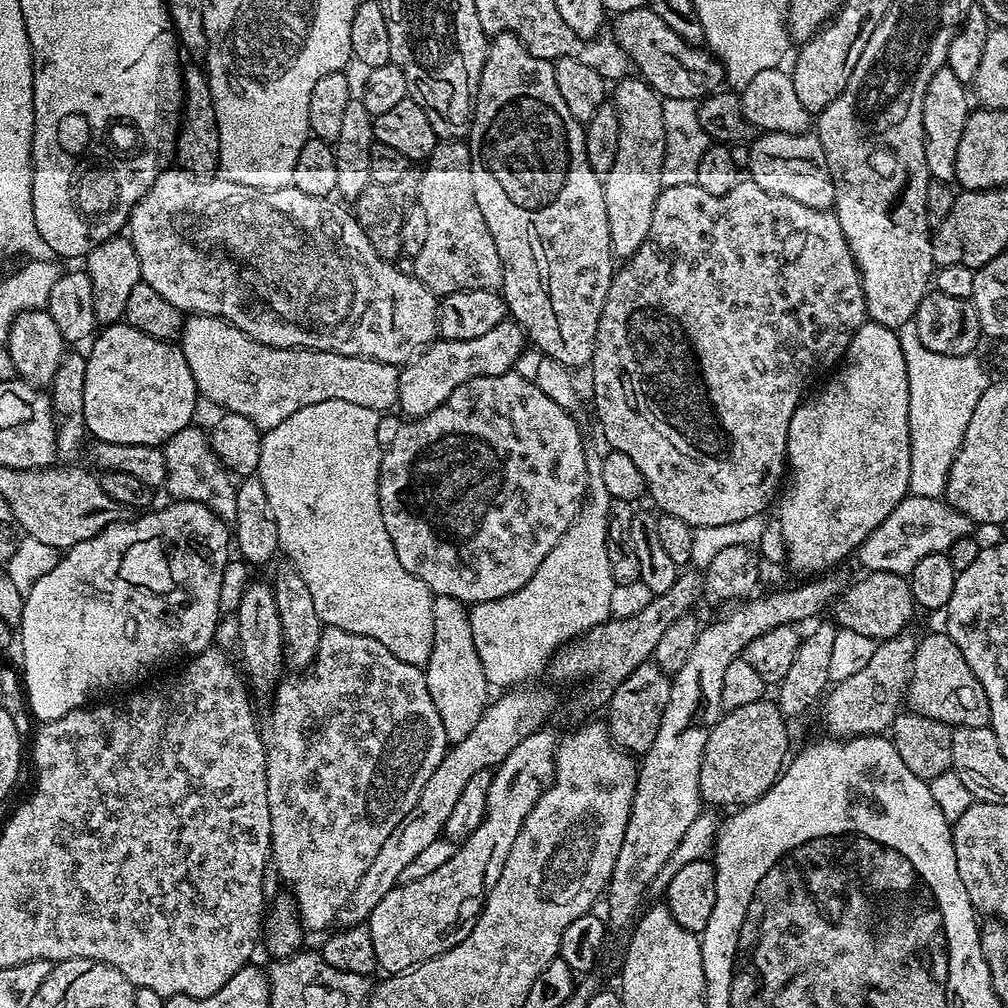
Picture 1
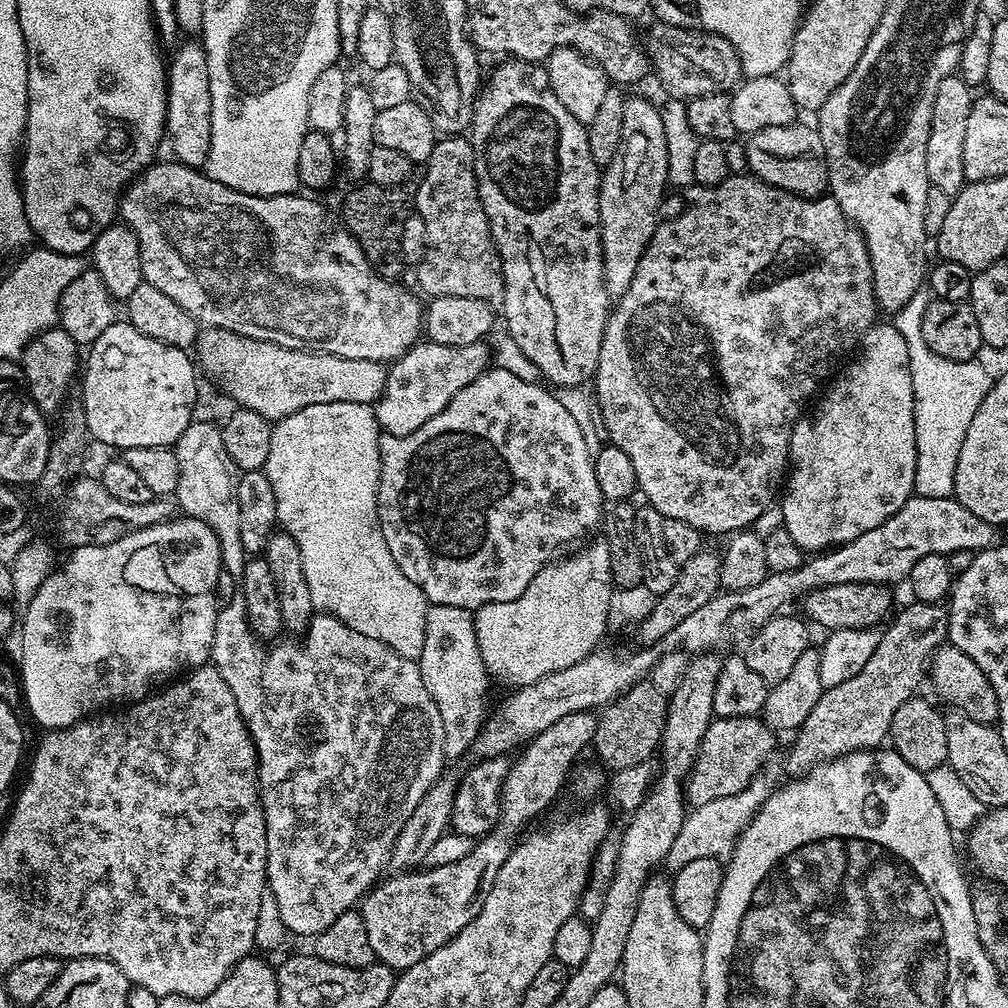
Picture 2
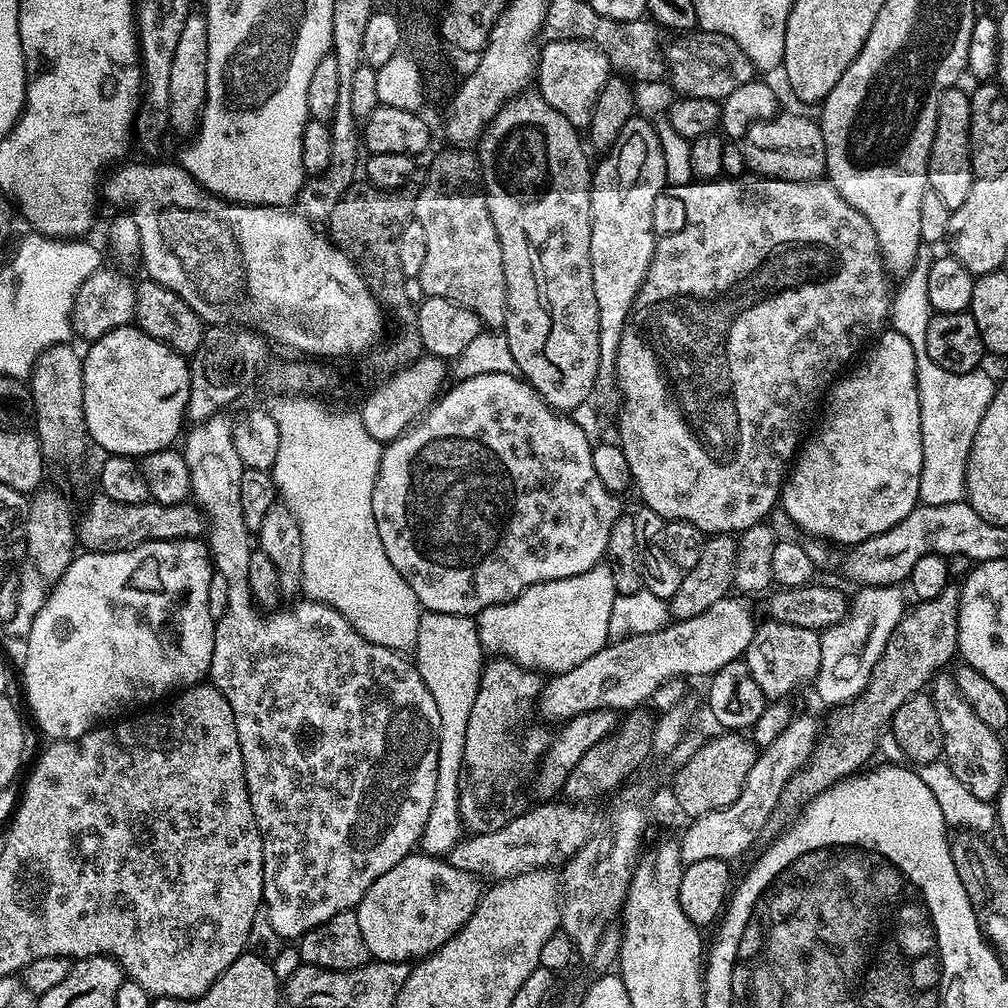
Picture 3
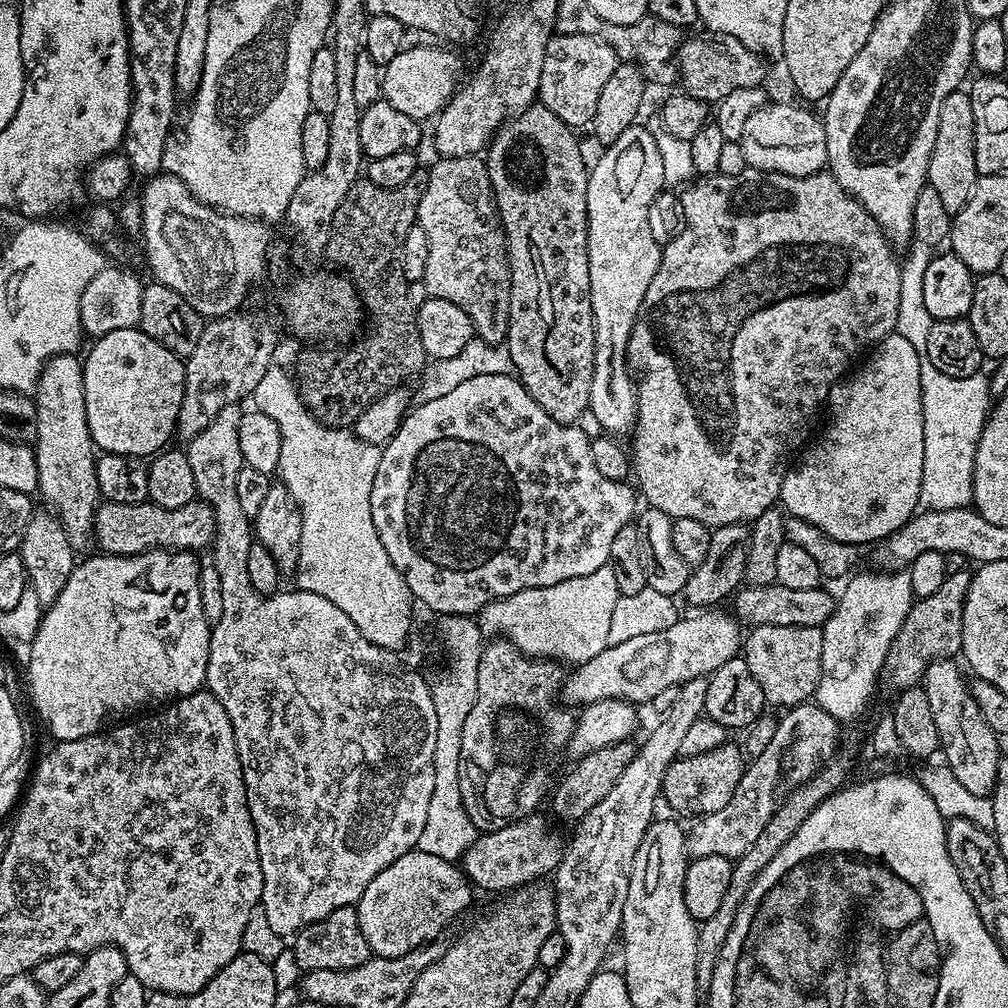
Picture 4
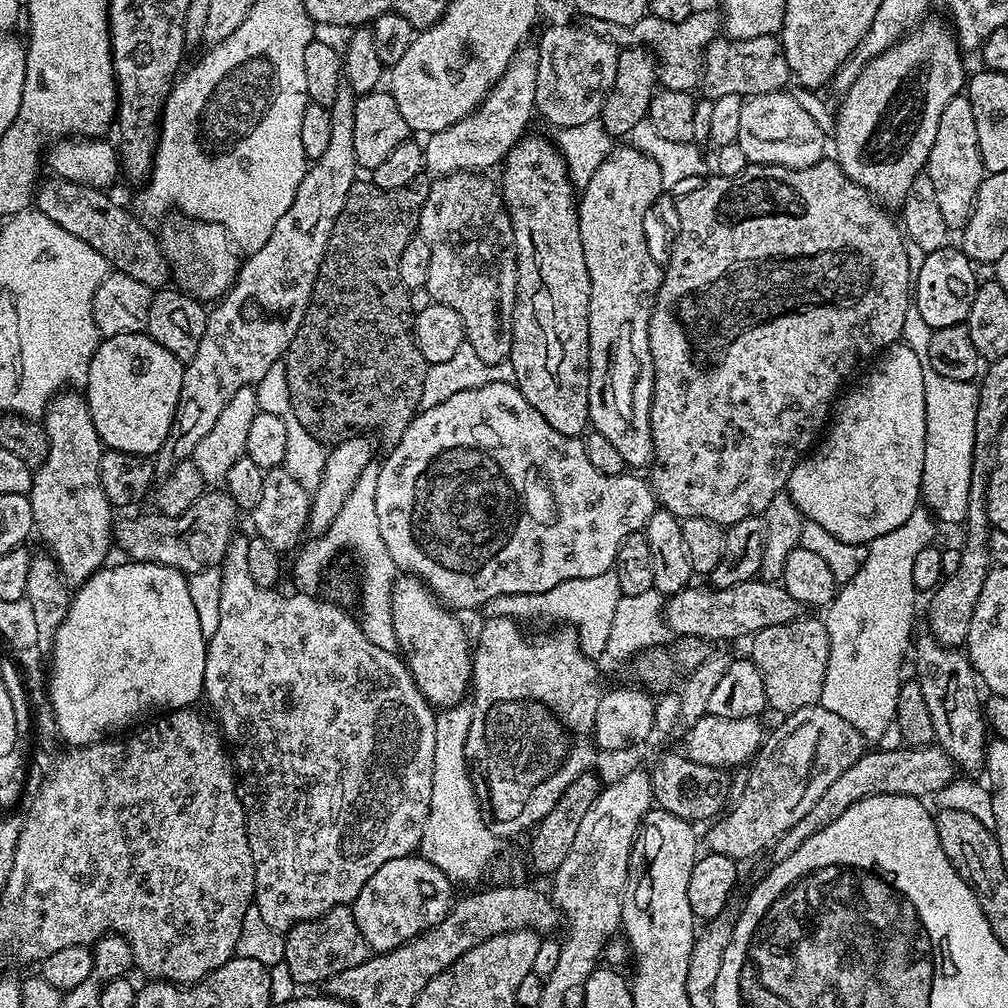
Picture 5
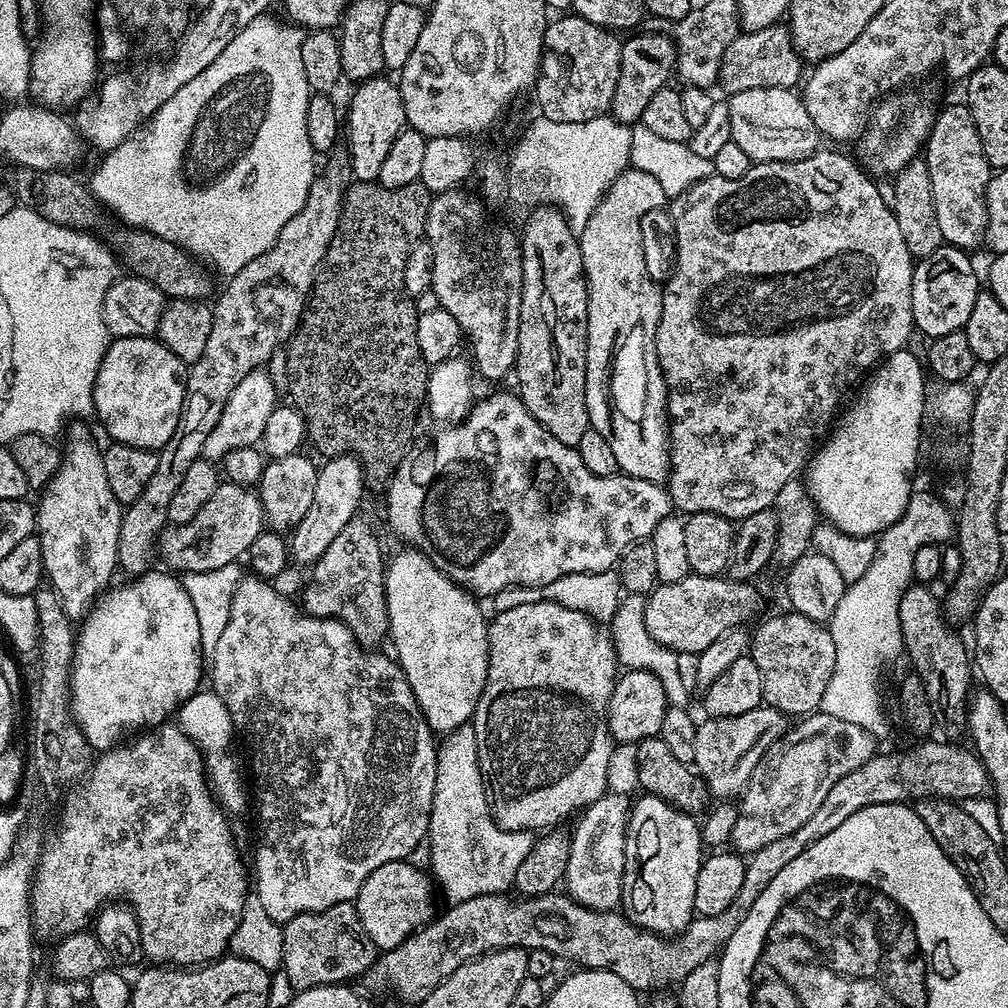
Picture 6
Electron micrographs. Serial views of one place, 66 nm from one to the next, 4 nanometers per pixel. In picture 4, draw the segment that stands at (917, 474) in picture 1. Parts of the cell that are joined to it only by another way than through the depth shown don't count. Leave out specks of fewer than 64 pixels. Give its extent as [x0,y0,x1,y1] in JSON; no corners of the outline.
[896,239,994,512]

